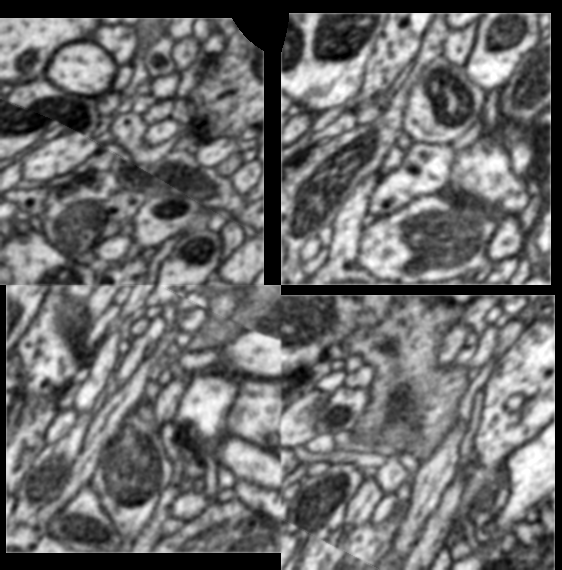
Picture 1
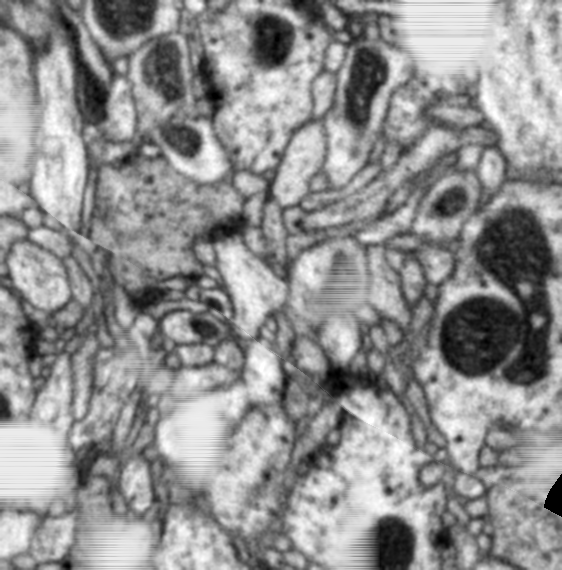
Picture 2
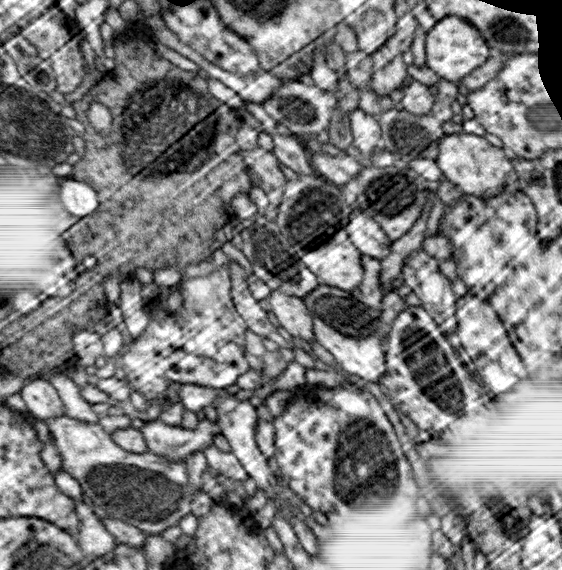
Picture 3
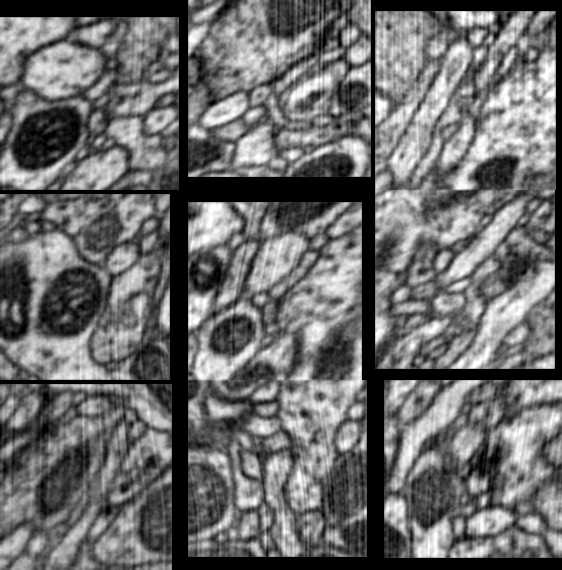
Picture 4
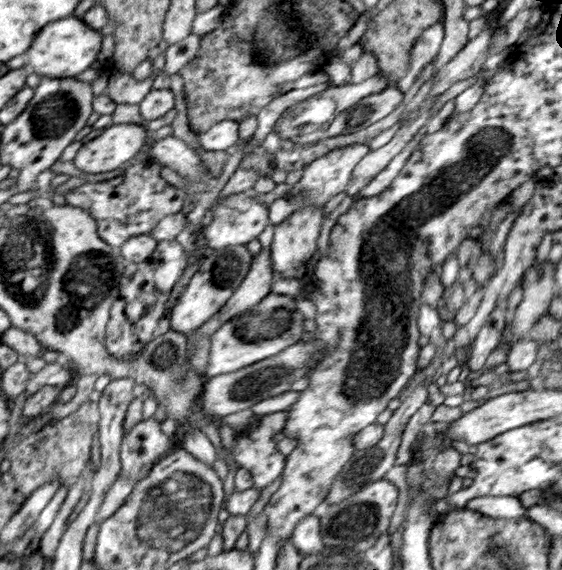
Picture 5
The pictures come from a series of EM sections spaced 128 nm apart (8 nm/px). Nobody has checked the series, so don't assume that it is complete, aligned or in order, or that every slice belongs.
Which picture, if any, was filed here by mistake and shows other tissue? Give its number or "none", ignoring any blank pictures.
2

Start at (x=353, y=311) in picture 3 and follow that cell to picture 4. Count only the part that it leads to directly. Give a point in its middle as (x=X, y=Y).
(x=224, y=342)

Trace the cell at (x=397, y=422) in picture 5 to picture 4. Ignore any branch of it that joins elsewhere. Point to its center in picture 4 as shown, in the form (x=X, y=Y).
(x=349, y=486)

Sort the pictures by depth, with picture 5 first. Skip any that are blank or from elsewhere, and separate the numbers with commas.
5, 4, 1, 3

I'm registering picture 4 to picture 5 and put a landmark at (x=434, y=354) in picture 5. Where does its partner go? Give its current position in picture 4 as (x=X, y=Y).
(x=419, y=329)

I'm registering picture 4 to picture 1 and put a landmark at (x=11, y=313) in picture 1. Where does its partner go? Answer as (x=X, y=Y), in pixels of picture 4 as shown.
(x=272, y=366)

